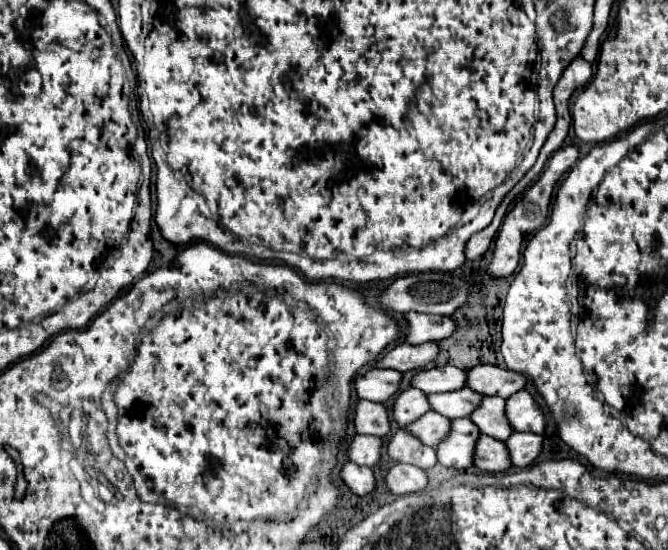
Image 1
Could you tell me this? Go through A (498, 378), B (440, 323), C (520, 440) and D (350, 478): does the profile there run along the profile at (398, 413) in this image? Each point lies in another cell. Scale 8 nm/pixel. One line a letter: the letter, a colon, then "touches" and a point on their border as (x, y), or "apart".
A: apart
B: apart
C: apart
D: apart

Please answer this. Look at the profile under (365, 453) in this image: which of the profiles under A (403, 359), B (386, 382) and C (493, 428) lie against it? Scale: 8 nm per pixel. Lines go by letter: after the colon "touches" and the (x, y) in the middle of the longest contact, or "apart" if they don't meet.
A: apart
B: apart
C: apart

